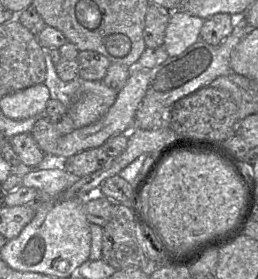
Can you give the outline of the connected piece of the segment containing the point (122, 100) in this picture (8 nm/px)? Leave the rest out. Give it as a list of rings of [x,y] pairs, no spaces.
[[[133,68],[126,84],[118,92],[115,102],[110,106],[107,112],[97,121],[87,126],[76,128],[73,132],[61,134],[55,148],[54,156],[66,159],[82,151],[103,146],[104,143],[113,135],[129,133],[134,128],[134,117],[136,110],[147,94],[149,84],[149,70]]]

